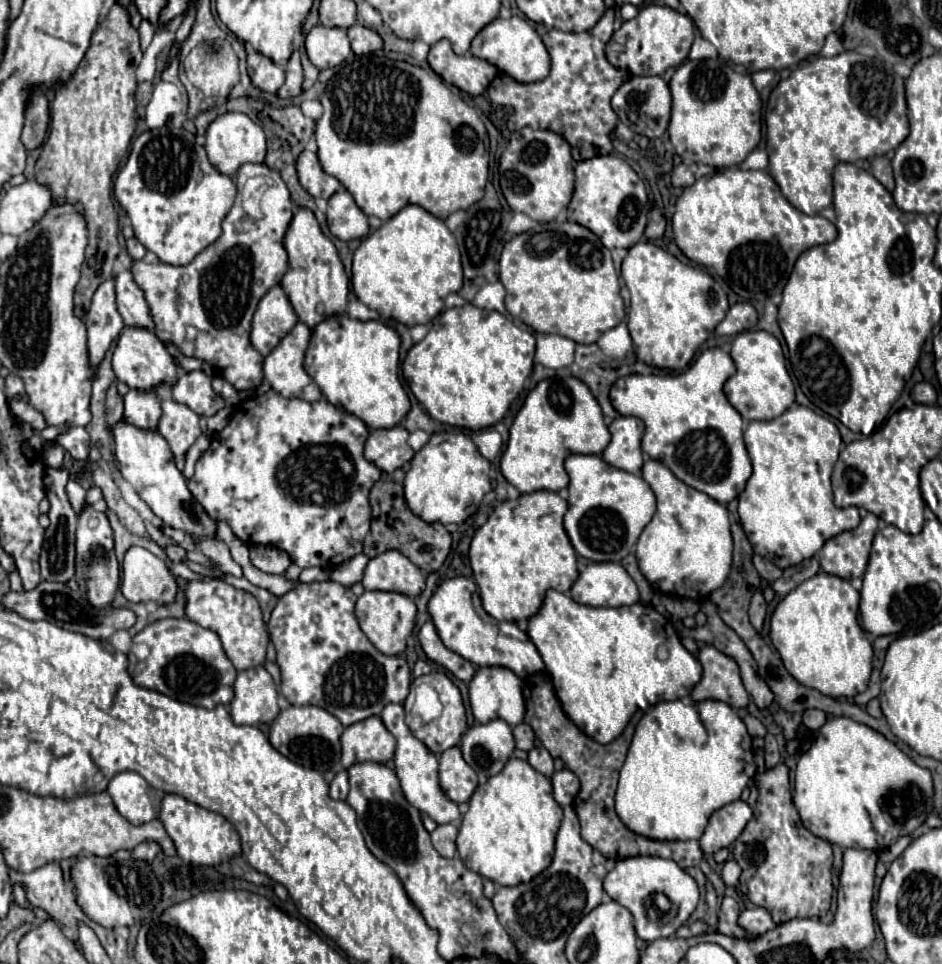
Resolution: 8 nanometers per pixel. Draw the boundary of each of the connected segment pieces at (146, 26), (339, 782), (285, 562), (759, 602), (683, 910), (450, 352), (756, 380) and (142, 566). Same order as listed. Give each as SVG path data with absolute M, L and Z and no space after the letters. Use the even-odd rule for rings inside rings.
M143 20L141 26L139 26L139 40L141 40L141 50L143 50L143 52L147 50L153 34L155 34L155 26L151 26L147 20Z
M341 770L337 772L337 776L331 782L331 796L335 800L345 800L347 794L349 794L349 774L347 770Z
M249 546L249 560L267 574L283 574L291 564L291 558L275 546Z
M755 592L753 598L751 598L751 622L753 622L753 628L757 632L761 632L761 628L763 628L765 614L767 614L767 604L763 600L763 594Z
M633 856L619 860L617 866L605 876L603 888L615 902L631 910L635 918L635 932L645 942L675 934L675 930L691 916L699 902L697 882L673 860L655 856Z
M467 302L463 304L463 308L449 308L433 320L429 334L409 350L401 370L411 392L415 394L419 404L425 406L431 418L467 430L483 430L501 422L511 402L521 394L525 380L533 370L533 354L533 332L521 330L513 324L513 320L505 318L499 312L487 312Z
M763 330L737 334L731 348L731 358L737 372L725 384L725 396L733 408L747 420L773 420L795 402L795 386L789 378L785 356L779 340Z
M133 546L123 560L121 592L129 602L155 602L159 606L173 604L177 598L177 582L167 564L145 548Z

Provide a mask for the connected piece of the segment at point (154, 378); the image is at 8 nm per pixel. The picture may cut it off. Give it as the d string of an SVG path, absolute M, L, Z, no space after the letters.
M125 328L113 352L113 372L119 382L125 382L135 390L157 390L159 386L173 386L179 378L177 364L167 352L165 344L145 328Z

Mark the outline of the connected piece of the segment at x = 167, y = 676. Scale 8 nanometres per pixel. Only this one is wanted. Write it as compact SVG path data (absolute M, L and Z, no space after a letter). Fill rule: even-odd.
M167 618L145 626L133 638L133 644L134 650L129 653L129 674L135 684L201 708L215 708L217 704L229 704L233 700L237 670L213 630L187 618Z

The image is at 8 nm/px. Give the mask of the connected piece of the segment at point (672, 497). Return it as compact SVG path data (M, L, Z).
M657 462L643 464L643 480L657 496L657 512L637 541L635 556L649 584L665 594L687 600L705 600L729 578L733 538L727 506L677 480L673 472Z

